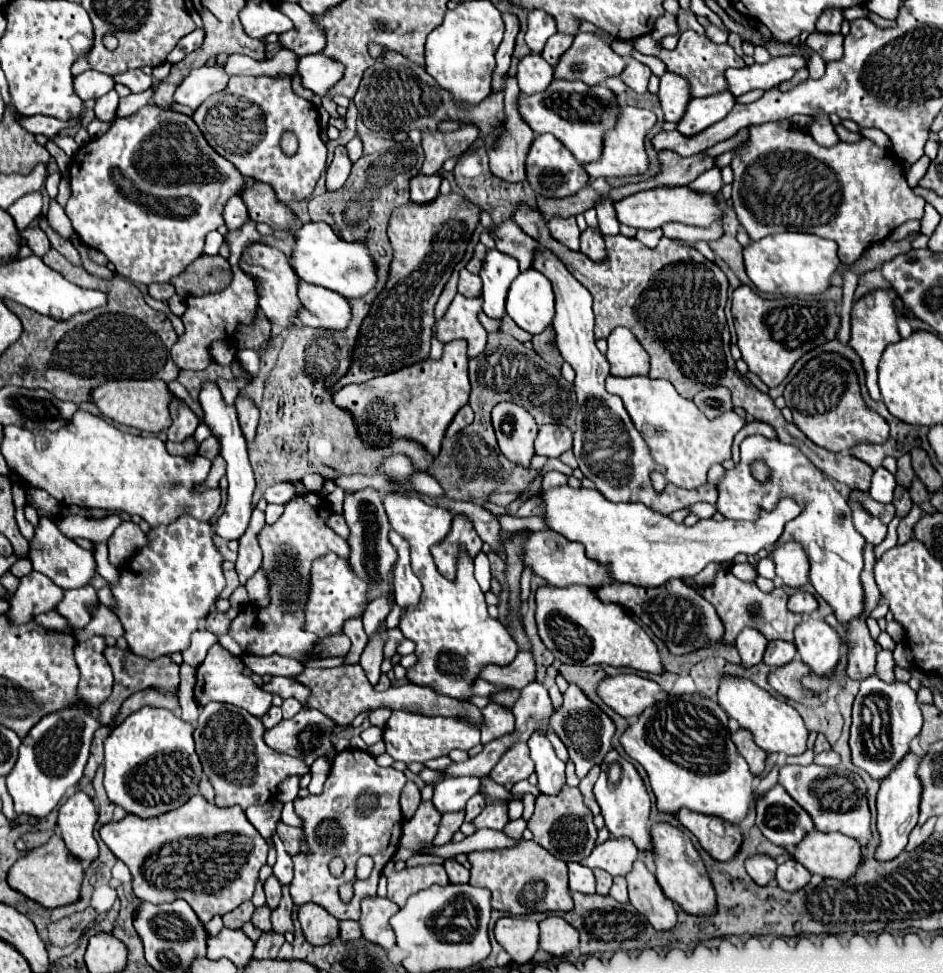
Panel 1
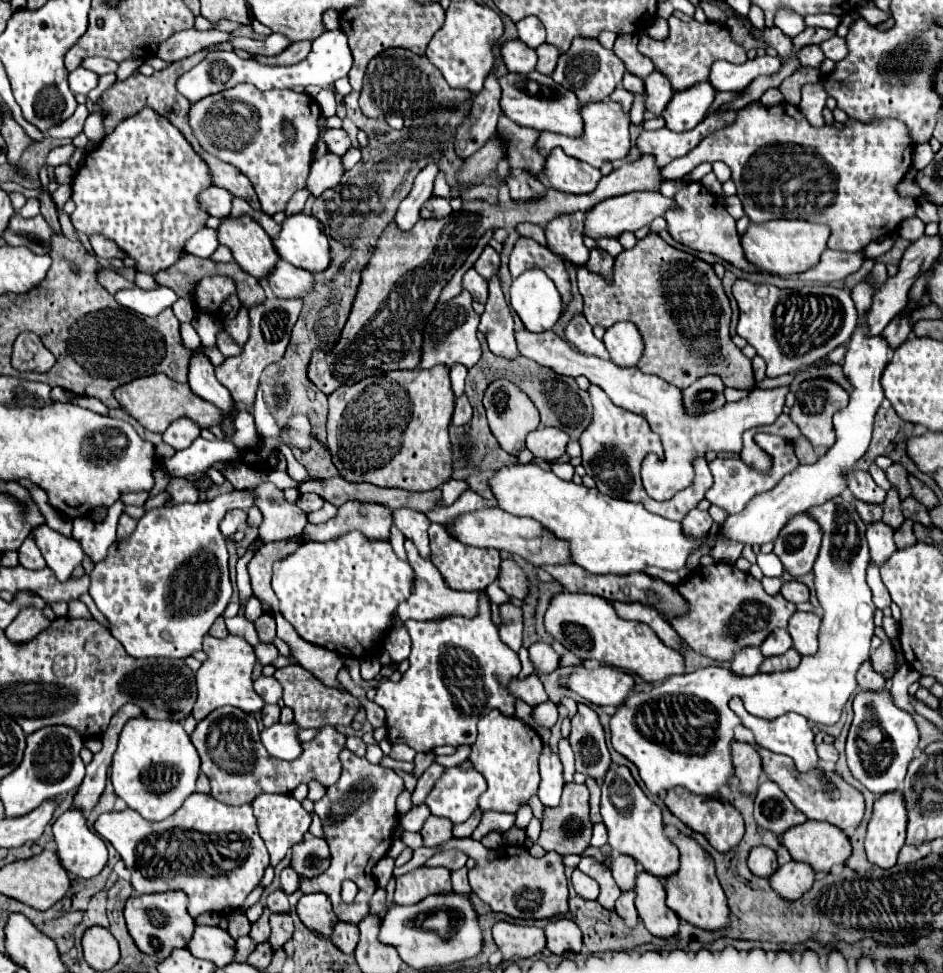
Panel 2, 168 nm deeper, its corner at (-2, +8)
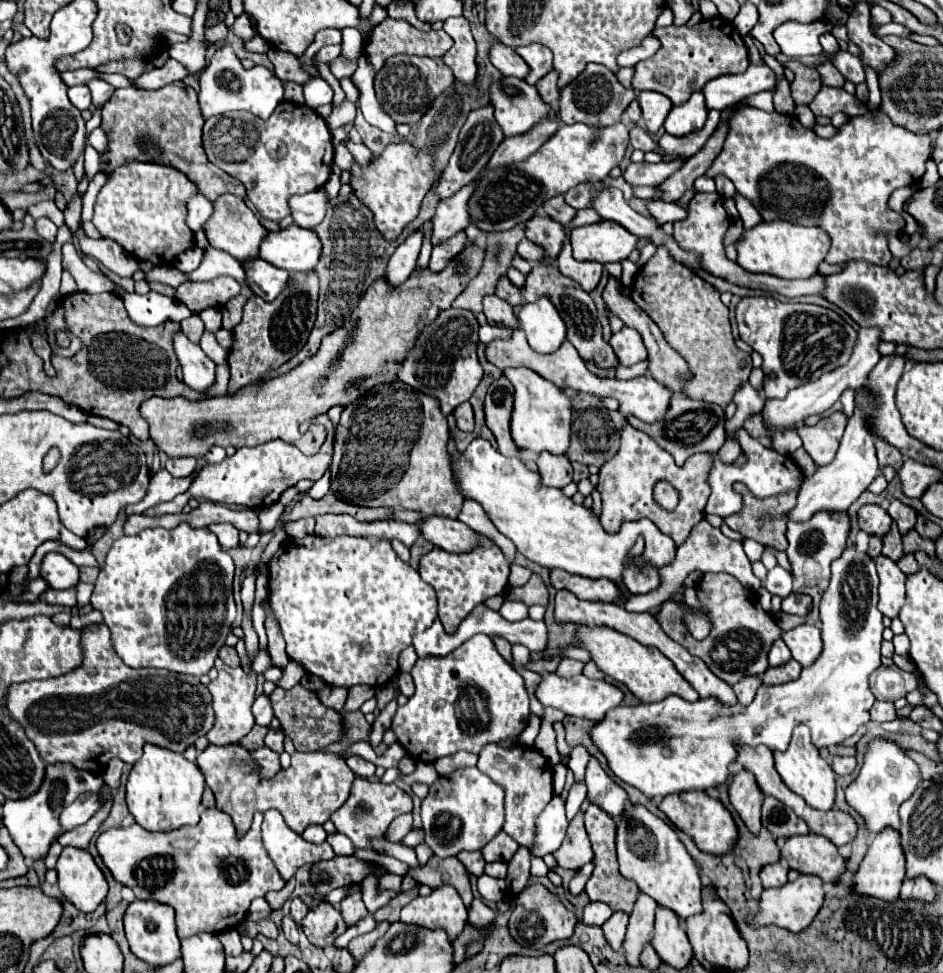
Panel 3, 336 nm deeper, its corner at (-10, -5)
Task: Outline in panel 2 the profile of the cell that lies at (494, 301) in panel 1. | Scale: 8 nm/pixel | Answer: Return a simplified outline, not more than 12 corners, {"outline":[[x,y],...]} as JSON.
{"outline":[[500,273],[488,281],[480,331],[492,353],[518,355],[514,319],[502,293]]}

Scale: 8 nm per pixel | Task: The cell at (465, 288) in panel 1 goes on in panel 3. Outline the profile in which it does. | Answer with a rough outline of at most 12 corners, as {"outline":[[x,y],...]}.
{"outline":[[498,296],[484,298],[490,324],[518,328],[512,306]]}

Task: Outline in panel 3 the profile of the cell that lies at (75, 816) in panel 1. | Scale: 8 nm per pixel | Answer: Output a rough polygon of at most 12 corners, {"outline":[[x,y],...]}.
{"outline":[[64,848],[56,872],[62,896],[90,914],[108,882],[88,850]]}

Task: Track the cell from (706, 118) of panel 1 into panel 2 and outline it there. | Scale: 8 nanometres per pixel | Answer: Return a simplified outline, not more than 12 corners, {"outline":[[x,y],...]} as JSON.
{"outline":[[710,83],[674,93],[662,113],[676,133],[694,129],[714,103]]}

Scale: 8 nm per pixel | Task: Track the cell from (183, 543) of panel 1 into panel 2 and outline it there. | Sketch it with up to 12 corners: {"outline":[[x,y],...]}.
{"outline":[[256,495],[148,511],[90,573],[136,659],[184,659],[232,597],[218,523]]}

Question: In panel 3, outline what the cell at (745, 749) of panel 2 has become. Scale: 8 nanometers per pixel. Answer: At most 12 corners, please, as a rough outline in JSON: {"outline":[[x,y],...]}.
{"outline":[[742,770],[728,786],[730,804],[752,834],[762,826],[764,796]]}

